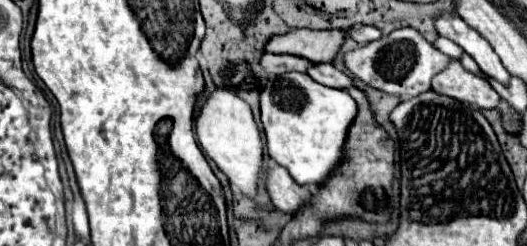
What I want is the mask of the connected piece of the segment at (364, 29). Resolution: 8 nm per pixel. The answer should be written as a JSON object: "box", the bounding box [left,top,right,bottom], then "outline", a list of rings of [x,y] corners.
{"box":[349,24,381,44],"outline":[[[363,24],[353,26],[353,28],[349,30],[349,34],[351,34],[353,40],[359,42],[359,44],[367,44],[367,42],[371,42],[371,40],[379,40],[379,38],[381,38],[381,30],[377,30],[375,26],[363,26]]]}

